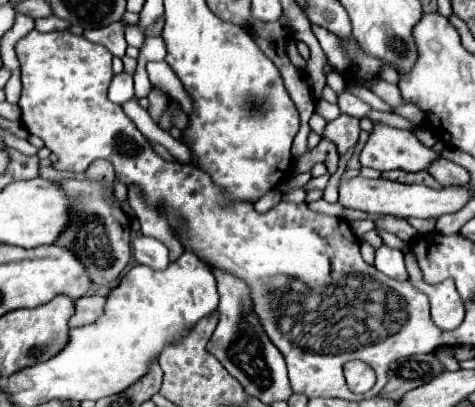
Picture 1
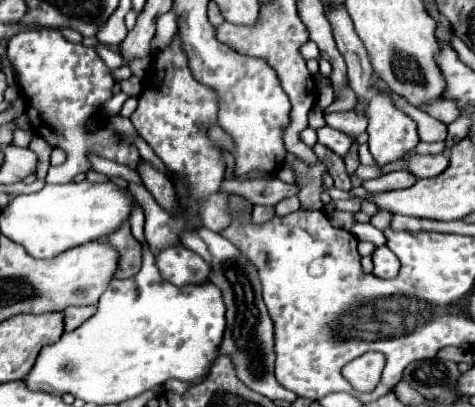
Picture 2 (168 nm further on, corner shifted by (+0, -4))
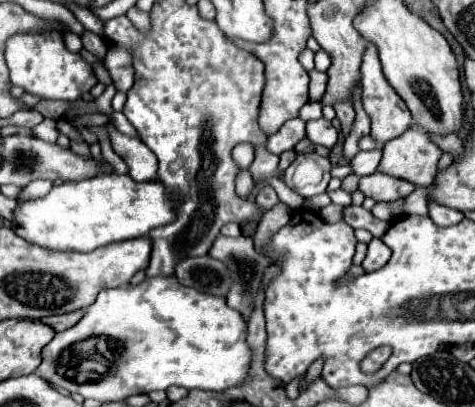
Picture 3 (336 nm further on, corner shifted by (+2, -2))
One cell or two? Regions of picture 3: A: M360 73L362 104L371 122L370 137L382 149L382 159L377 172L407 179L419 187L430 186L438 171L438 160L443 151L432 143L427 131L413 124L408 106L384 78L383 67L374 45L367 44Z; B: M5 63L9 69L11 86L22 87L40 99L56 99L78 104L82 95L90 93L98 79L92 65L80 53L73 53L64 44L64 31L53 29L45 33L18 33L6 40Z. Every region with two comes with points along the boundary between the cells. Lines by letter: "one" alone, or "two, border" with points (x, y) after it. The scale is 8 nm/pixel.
A: two, border (413, 124), (397, 137), (380, 146)
B: one

